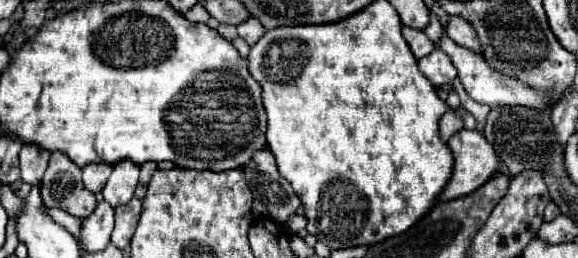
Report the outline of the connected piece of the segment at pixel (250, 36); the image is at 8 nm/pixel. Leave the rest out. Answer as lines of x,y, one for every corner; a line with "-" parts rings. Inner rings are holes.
249,18
249,22
243,22
241,26
237,26
239,30
239,36
249,44
253,46
263,34
265,34
265,28
261,26
261,22
257,22
255,18

